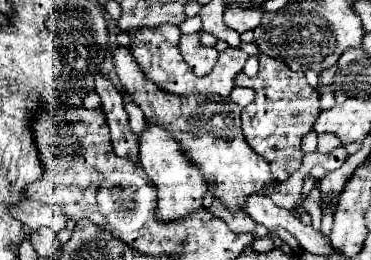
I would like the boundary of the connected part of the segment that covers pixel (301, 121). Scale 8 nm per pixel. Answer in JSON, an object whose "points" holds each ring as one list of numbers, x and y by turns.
{"points":[[263,54,259,56,257,76,249,78,243,72,239,72,235,76,235,84,255,90,257,98,241,112,243,134,247,144,269,162,271,172,277,180,287,180,295,170,299,170,303,158,301,138,313,128,321,112,317,90,307,84,303,72,291,72,281,60]]}

